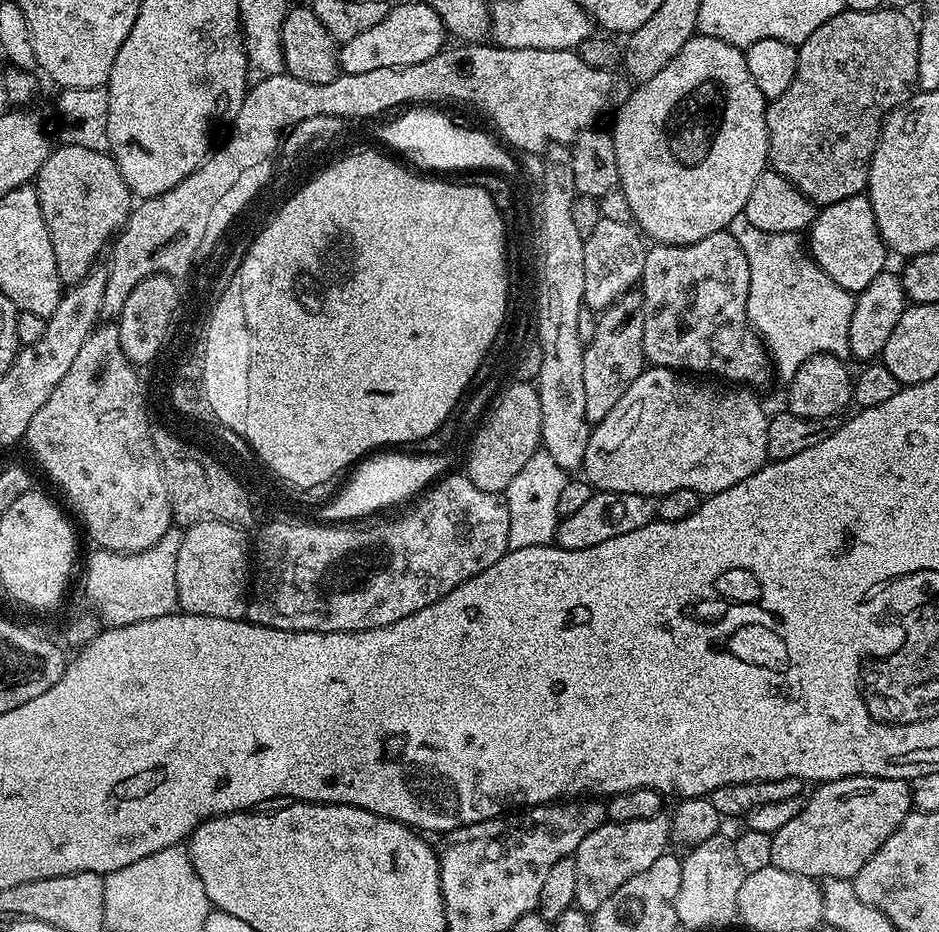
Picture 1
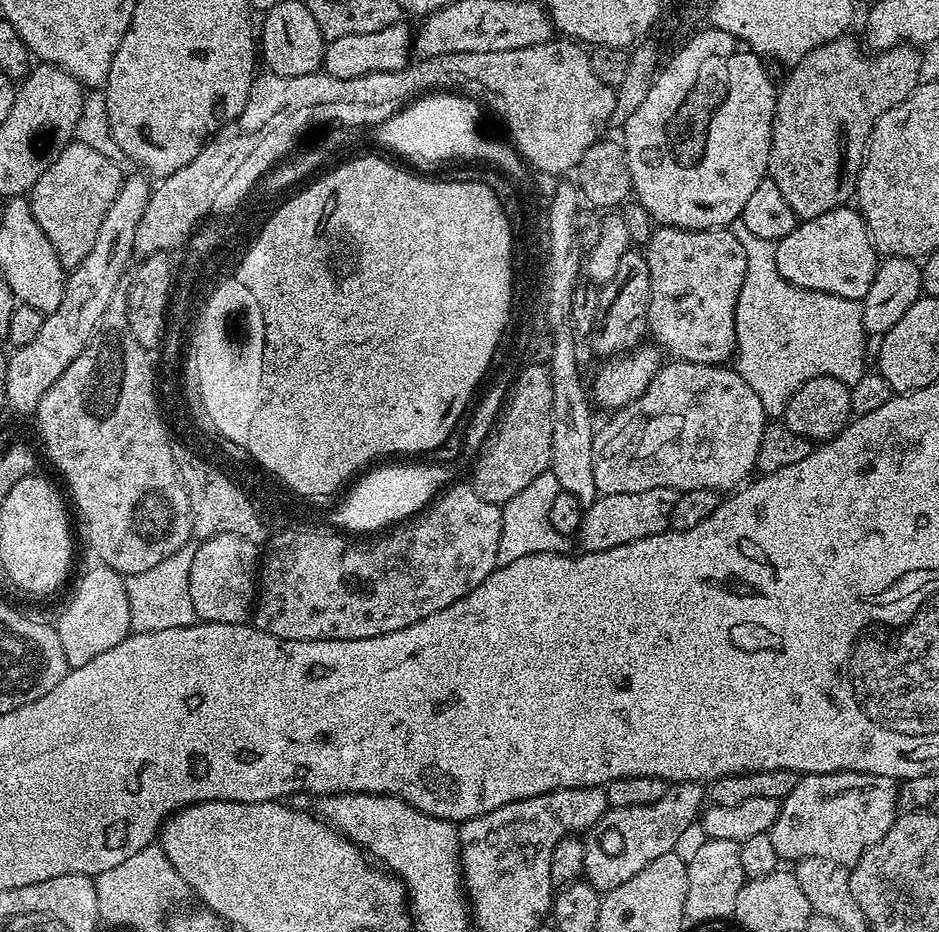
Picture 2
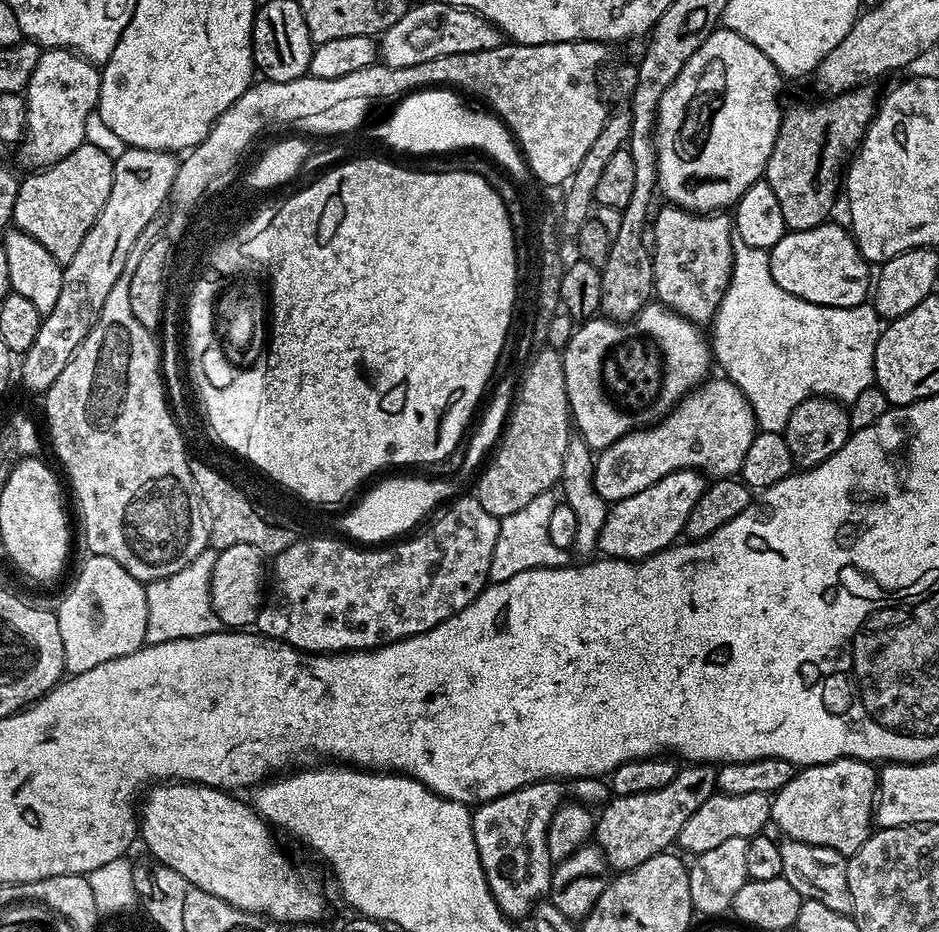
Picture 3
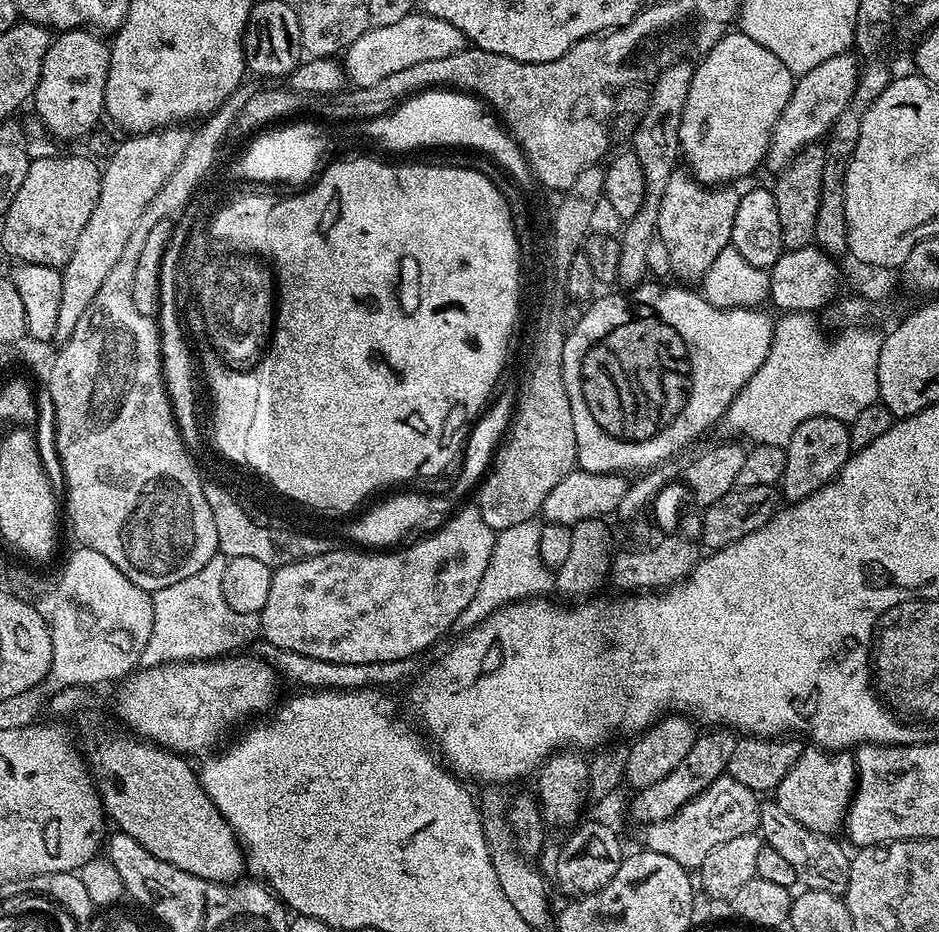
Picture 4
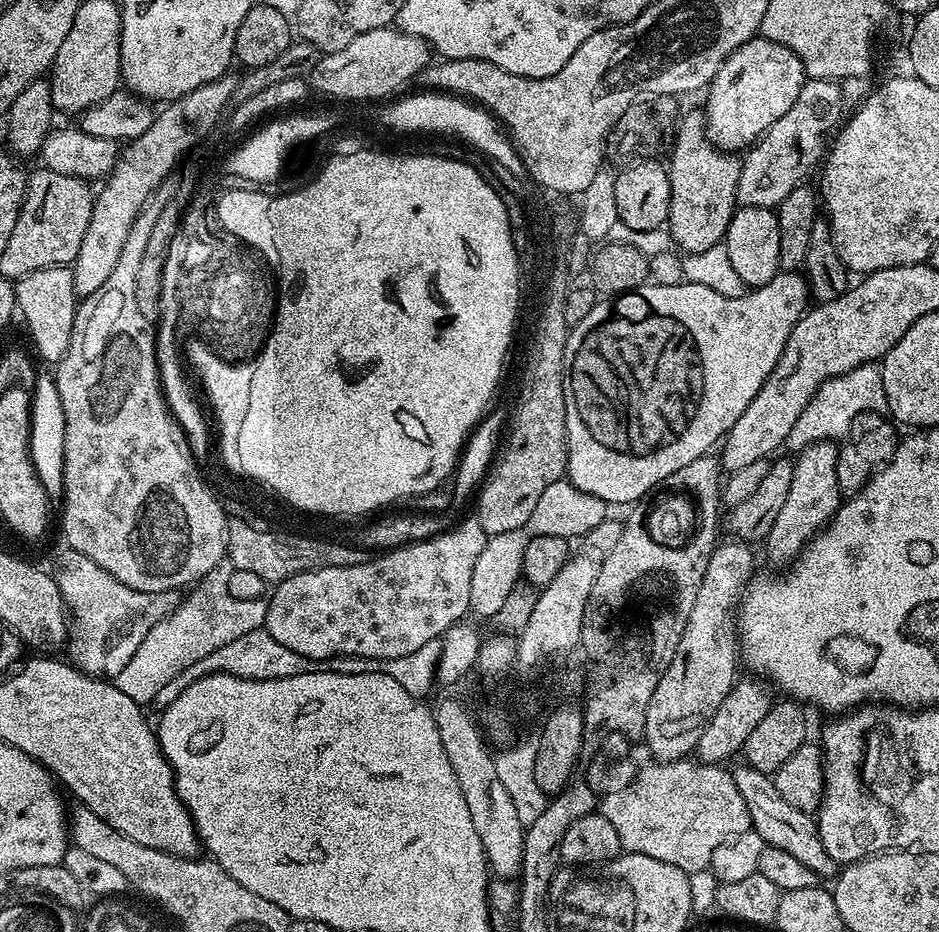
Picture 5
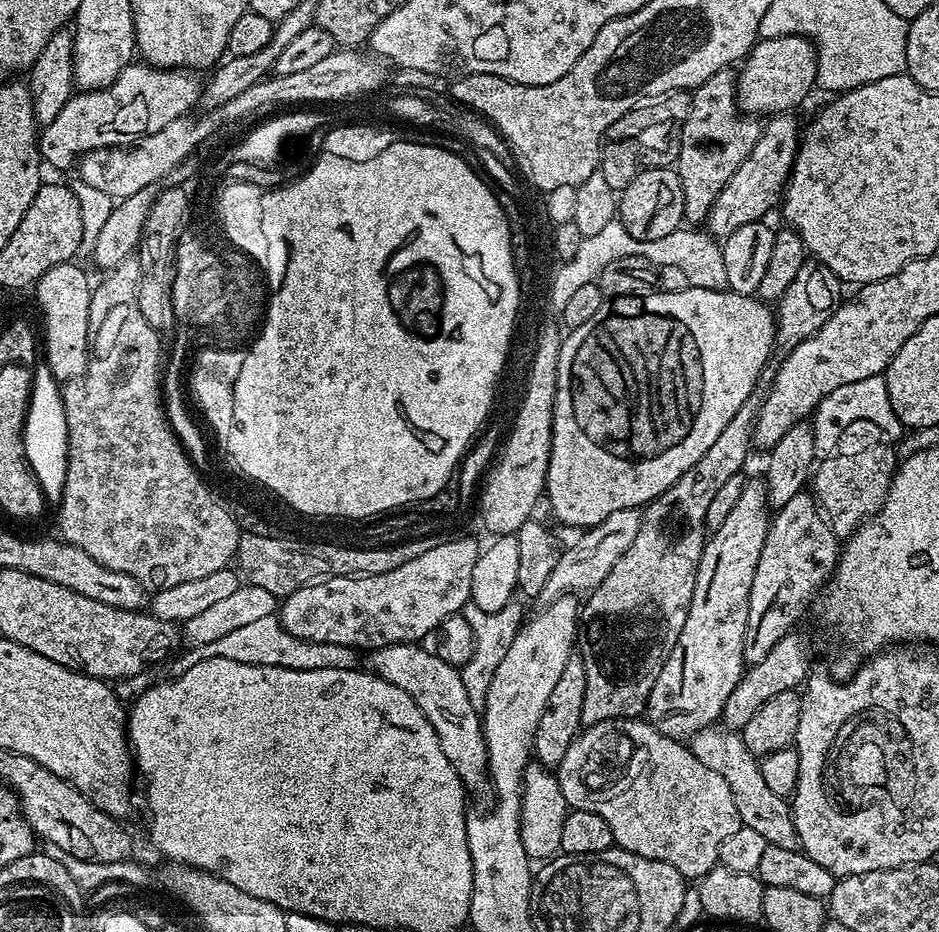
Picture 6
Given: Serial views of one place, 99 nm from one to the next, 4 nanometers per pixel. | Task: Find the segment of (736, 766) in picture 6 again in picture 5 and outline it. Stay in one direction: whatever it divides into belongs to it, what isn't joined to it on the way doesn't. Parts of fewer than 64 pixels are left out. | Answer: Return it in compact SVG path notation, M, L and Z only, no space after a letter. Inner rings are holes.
M741 763L740 768L731 769L734 786L738 786L738 794L742 794L742 802L746 802L746 810L750 814L751 831L756 832L764 839L765 844L778 846L778 850L786 850L794 858L800 859L818 878L835 877L838 865L830 854L826 854L826 846L822 846L820 831L816 820L798 806L790 806L782 794L778 794L775 779L769 773L754 770L749 764Z

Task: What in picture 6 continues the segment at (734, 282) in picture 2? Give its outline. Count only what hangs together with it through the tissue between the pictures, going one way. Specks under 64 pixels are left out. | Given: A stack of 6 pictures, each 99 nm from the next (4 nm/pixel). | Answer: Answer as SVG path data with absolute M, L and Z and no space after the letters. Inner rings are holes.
M731 67L718 70L718 74L710 74L706 82L694 89L690 114L686 114L686 122L682 126L680 149L674 167L682 182L684 218L692 226L700 226L707 221L714 198L722 194L722 186L730 182L734 170L746 162L746 154L754 150L754 142L758 142L762 131L761 121L741 112L736 104L737 73L732 71Z

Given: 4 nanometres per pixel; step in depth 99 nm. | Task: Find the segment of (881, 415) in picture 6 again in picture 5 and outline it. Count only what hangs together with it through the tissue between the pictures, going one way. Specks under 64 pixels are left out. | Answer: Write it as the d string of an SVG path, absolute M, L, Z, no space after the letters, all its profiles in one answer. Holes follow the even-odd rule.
M875 363L863 364L821 384L817 392L810 398L806 410L802 410L798 422L794 422L794 427L791 428L788 435L787 447L793 448L793 453L799 454L805 446L819 440L843 441L853 431L852 423L863 412L868 412L871 408L880 412L876 414L888 412L886 390L882 386L882 374Z

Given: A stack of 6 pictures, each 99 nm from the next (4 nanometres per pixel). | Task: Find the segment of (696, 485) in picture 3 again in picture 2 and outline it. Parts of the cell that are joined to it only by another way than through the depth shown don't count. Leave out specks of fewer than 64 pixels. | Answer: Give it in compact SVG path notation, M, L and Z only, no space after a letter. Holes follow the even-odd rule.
M666 486L655 490L638 490L634 494L600 494L594 503L584 509L584 517L575 539L580 540L584 552L614 550L614 546L626 546L626 542L638 542L659 532L669 531L670 513L678 493Z

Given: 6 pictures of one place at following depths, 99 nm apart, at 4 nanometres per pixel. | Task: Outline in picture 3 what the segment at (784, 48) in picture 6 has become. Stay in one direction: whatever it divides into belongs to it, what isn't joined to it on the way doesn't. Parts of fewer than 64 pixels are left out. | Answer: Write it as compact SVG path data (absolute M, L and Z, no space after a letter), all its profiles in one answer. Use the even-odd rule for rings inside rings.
M723 26L717 27L716 31L711 32L706 38L706 42L702 42L702 46L698 46L698 50L694 50L694 54L690 54L690 62L686 62L686 66L682 66L678 78L674 78L674 82L670 82L666 94L662 94L662 102L658 102L656 111L656 135L654 137L656 161L658 162L656 186L659 195L661 197L664 195L668 199L665 201L669 205L684 208L687 212L716 214L735 206L742 198L742 194L746 194L746 190L750 190L750 186L754 186L754 182L762 179L766 170L766 162L770 158L770 150L774 150L774 142L778 138L782 119L782 107L780 108L779 100L780 83L782 83L782 77L774 66L774 62L770 62L770 58L766 58L766 54L762 54L762 50L758 50L758 46L754 46L754 42L746 42L746 38L742 38L742 34Z

